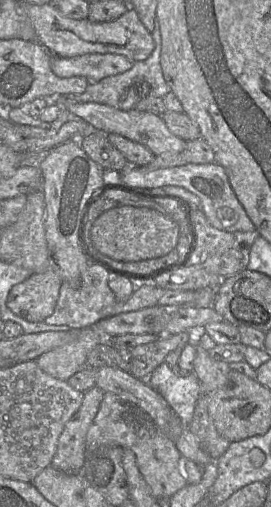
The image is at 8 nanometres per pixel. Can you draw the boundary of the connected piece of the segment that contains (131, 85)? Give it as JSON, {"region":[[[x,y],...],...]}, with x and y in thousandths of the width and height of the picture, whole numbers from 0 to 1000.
{"region":[[[579,34],[561,73],[572,95],[557,108],[539,118],[494,122],[491,140],[480,144],[406,158],[387,154],[387,166],[410,168],[387,170],[387,179],[376,179],[373,185],[410,187],[417,183],[428,187],[421,193],[439,197],[435,207],[476,209],[476,213],[494,215],[502,203],[542,189],[601,193],[631,179],[624,168],[594,150],[598,75]]]}

